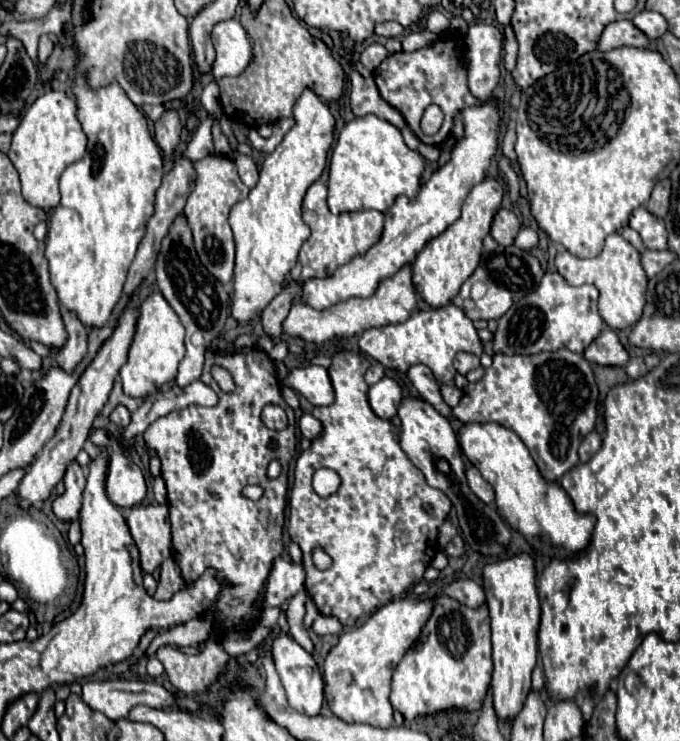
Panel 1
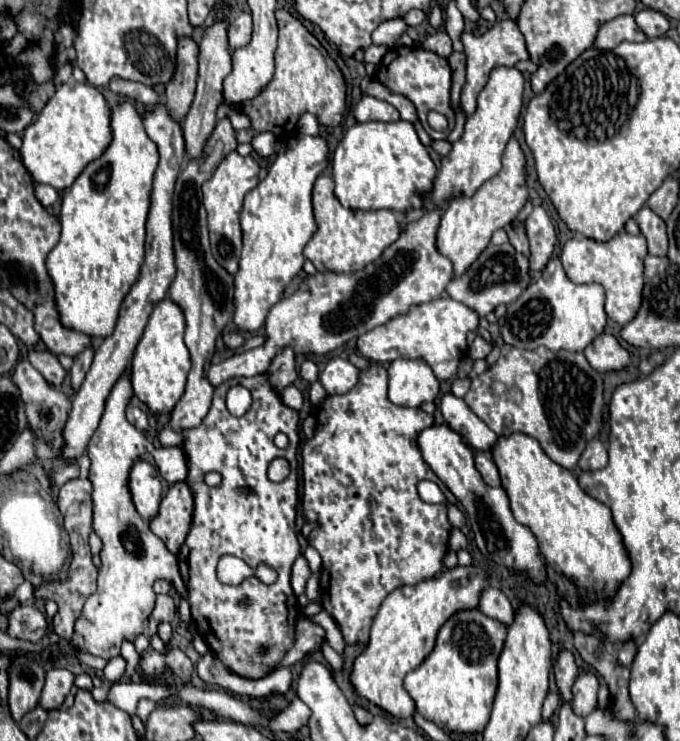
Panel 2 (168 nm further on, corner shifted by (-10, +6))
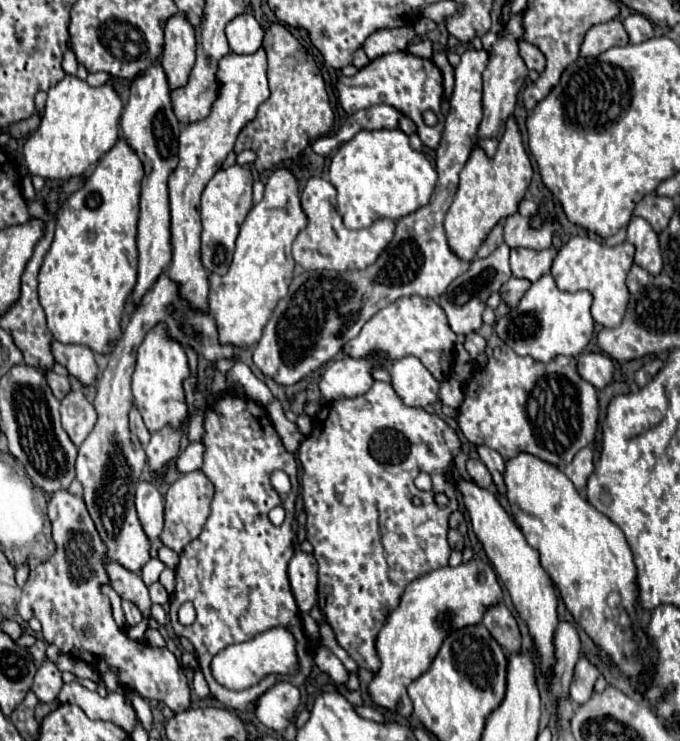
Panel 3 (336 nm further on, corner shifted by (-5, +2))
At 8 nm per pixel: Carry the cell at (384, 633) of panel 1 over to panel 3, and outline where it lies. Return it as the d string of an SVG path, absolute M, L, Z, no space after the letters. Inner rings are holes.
M469 560L467 564L459 564L455 568L445 566L441 570L433 570L419 580L409 582L399 606L387 614L381 632L377 634L375 648L381 666L367 686L371 700L381 708L399 714L399 718L409 718L413 712L413 704L407 696L407 684L429 668L441 642L451 630L479 624L485 610L499 600L499 580L493 568L481 560L479 568L477 560Z

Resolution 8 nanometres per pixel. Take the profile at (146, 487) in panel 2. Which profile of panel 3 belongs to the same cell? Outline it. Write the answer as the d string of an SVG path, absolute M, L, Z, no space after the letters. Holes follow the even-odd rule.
M141 480L137 484L135 504L137 504L139 522L145 530L145 534L151 540L159 538L159 534L163 530L163 496L159 494L159 490L151 482Z

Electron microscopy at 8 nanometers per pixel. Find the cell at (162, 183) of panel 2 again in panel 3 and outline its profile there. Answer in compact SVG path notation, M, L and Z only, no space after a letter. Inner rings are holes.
M161 64L151 66L145 74L133 80L129 88L129 104L121 116L121 134L125 140L137 150L145 166L145 178L141 186L141 214L139 214L139 234L137 234L137 250L139 250L139 274L137 284L133 288L133 306L141 302L141 298L153 288L157 278L169 268L173 250L171 250L171 232L169 232L169 194L167 180L171 172L177 168L177 146L181 126L173 112L171 90L167 86L165 72Z

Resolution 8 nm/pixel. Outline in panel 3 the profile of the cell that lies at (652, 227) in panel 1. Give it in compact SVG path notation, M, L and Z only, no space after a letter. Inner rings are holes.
M639 216L631 218L627 226L627 240L637 248L635 262L649 270L653 276L657 276L663 268L663 258L659 248L659 236L651 228L651 224Z

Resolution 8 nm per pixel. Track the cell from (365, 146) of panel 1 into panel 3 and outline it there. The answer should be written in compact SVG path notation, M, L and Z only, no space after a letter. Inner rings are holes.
M381 128L361 130L339 146L329 166L329 182L337 188L337 210L345 226L359 230L379 218L399 220L425 206L435 190L437 172L421 152L411 148L403 130Z

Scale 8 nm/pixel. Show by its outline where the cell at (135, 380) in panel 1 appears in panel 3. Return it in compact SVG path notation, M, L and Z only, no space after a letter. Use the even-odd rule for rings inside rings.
M159 322L153 326L143 344L139 346L137 366L133 372L133 398L135 408L141 412L143 422L149 432L157 432L163 426L181 426L187 418L187 406L185 406L185 392L183 392L183 380L185 374L189 374L187 356L183 346L173 340L167 332L167 324Z

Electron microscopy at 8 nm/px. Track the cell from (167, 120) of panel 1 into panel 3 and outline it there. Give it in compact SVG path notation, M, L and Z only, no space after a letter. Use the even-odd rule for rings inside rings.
M179 12L165 24L165 46L161 66L165 70L171 90L183 88L195 64L195 30Z

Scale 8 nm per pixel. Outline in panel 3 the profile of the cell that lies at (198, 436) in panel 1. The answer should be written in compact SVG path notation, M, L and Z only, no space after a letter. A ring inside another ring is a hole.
M229 394L223 396L205 410L203 430L205 434L201 444L205 450L201 472L215 486L215 494L211 500L211 514L201 534L185 546L175 568L177 586L169 614L177 636L189 638L195 646L211 694L227 708L247 712L253 708L253 702L279 680L287 680L299 686L313 666L313 656L307 650L307 638L299 608L287 578L287 566L293 558L291 526L295 518L297 498L297 464L295 454L285 450L275 426L269 420L267 410L255 400ZM275 470L283 470L291 478L291 492L287 498L281 498L271 486L271 472ZM277 506L285 510L285 522L281 526L275 526L267 516ZM185 602L191 602L197 612L197 618L191 626L183 626L177 618L179 606ZM279 626L287 628L295 636L299 660L297 674L271 674L245 690L229 690L213 678L209 664L217 652Z

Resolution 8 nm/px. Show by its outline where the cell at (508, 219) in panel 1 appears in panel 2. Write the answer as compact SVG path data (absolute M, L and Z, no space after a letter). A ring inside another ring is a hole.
M508 226L508 236L510 236L510 244L520 252L520 254L530 254L530 248L528 248L528 238L526 238L526 232L524 232L524 226Z

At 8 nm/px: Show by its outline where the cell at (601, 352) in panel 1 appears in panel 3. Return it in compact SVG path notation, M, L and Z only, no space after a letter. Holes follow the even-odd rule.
M585 352L577 358L577 370L581 378L593 384L597 390L605 388L615 372L613 360L603 352Z

